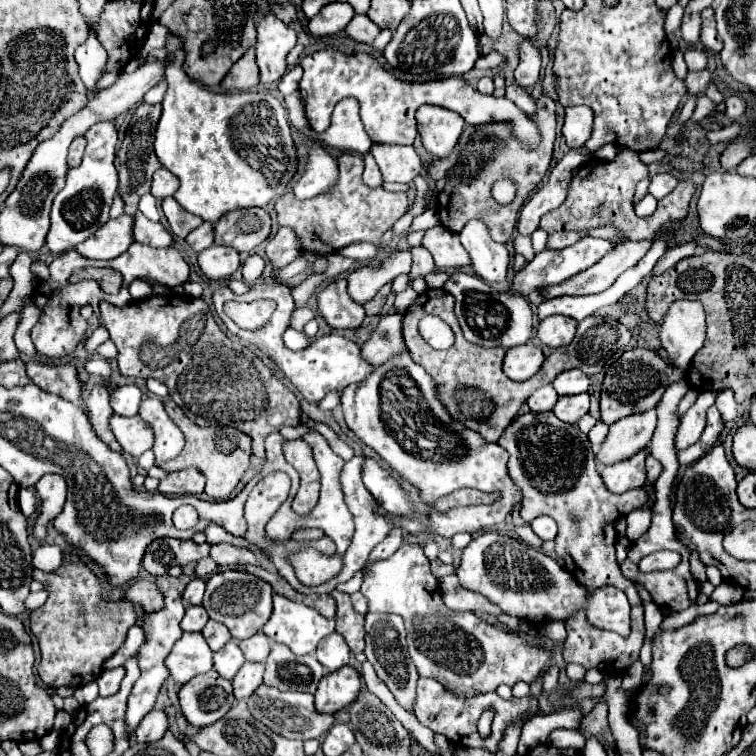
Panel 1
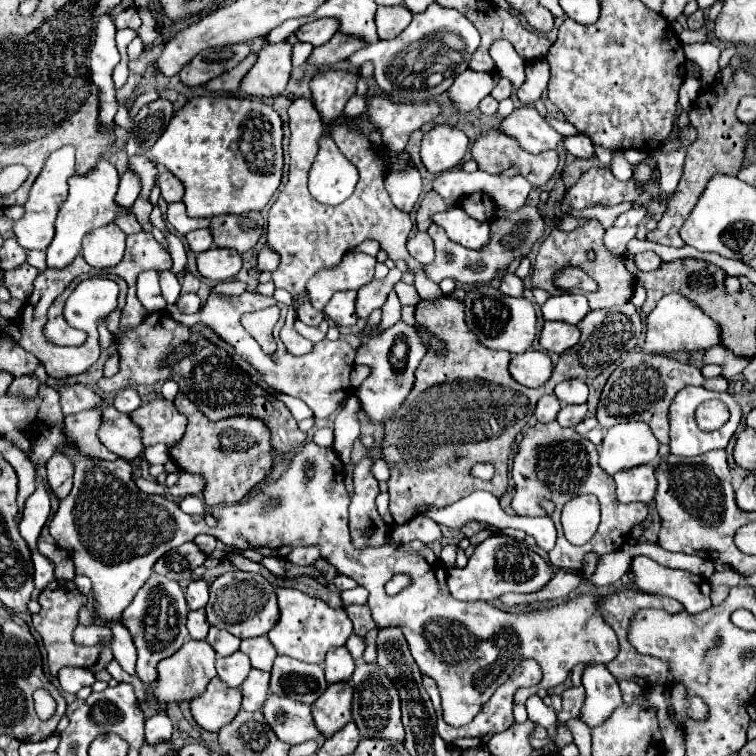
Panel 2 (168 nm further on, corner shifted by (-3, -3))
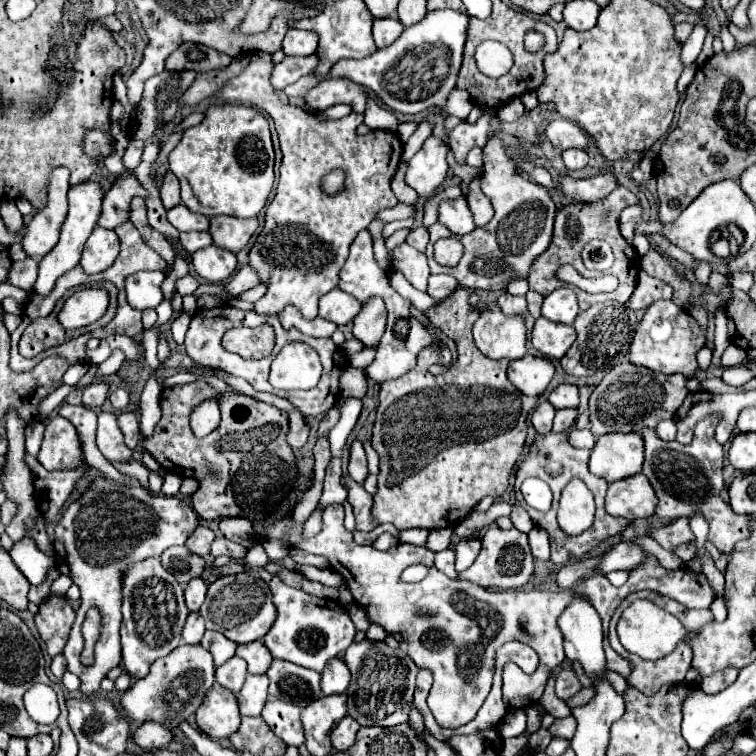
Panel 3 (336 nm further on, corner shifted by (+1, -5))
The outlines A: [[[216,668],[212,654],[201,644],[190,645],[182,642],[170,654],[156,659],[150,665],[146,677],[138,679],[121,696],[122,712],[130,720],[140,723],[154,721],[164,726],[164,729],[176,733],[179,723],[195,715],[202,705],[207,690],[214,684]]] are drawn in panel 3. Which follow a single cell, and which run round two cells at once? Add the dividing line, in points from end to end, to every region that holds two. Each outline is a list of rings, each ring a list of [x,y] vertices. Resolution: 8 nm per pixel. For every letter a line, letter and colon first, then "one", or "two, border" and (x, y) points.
A: one

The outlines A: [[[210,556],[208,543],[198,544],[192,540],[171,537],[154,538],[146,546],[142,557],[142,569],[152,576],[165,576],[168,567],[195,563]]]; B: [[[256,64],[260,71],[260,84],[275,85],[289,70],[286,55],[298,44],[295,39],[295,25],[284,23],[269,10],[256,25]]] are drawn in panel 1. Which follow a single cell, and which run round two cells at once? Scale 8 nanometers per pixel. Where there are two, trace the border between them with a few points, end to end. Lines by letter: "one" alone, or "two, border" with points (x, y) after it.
A: one
B: one

